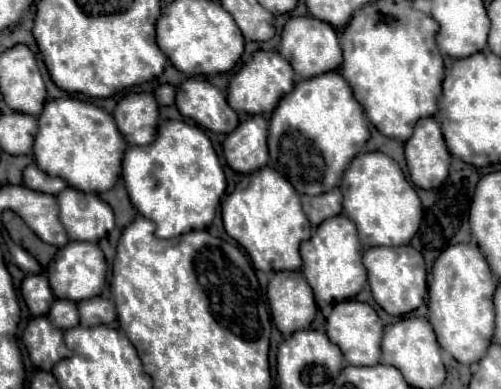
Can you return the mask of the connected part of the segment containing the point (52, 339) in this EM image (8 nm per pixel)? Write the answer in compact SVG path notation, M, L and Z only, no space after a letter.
M34 317L28 323L22 343L26 345L32 363L44 371L50 371L60 359L74 355L64 345L64 333L58 331L46 317Z

